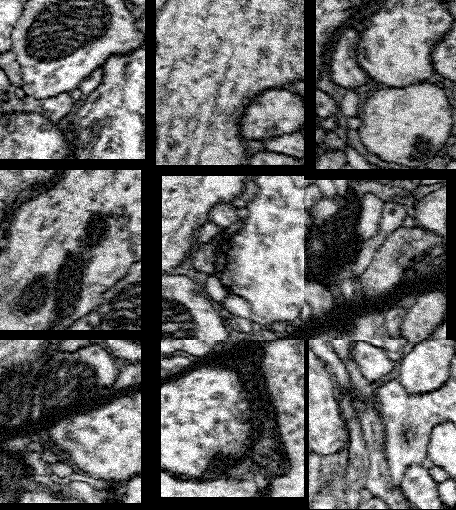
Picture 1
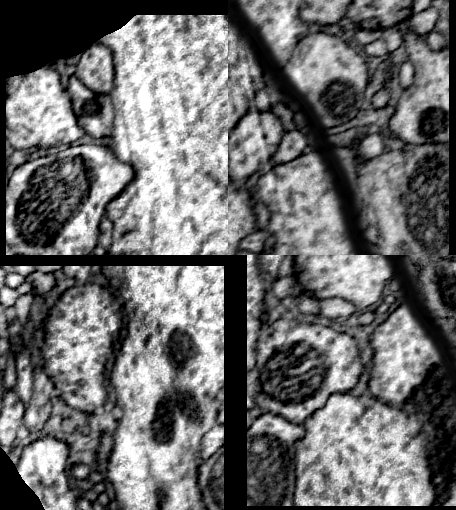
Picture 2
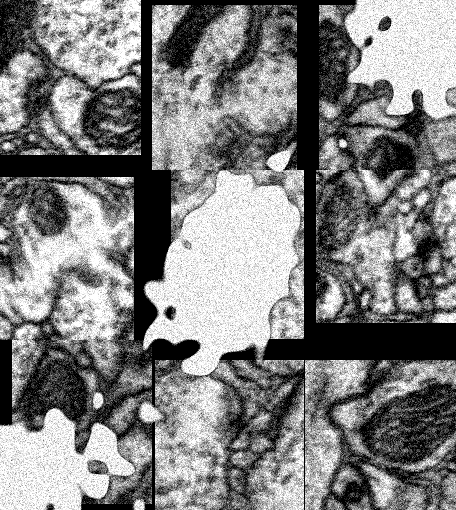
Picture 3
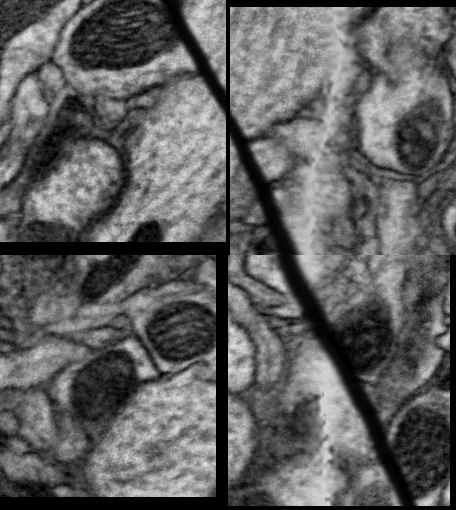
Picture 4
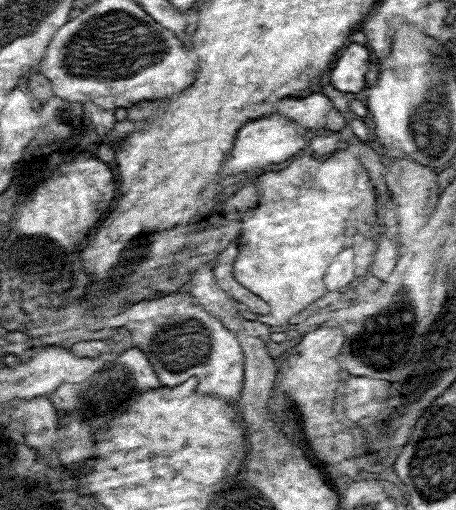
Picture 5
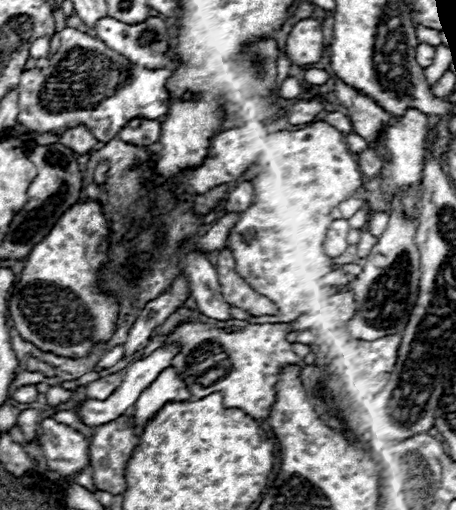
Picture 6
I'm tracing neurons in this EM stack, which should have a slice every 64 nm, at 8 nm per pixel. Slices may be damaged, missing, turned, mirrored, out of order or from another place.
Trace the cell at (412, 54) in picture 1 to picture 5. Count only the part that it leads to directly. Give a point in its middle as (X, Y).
(404, 5)

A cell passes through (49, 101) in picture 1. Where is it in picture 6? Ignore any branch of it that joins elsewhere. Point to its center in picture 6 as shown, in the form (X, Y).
(79, 139)

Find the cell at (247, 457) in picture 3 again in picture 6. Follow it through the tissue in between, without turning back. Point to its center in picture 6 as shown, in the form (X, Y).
(239, 200)

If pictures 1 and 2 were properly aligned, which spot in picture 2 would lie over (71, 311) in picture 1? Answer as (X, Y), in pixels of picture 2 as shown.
(204, 423)

